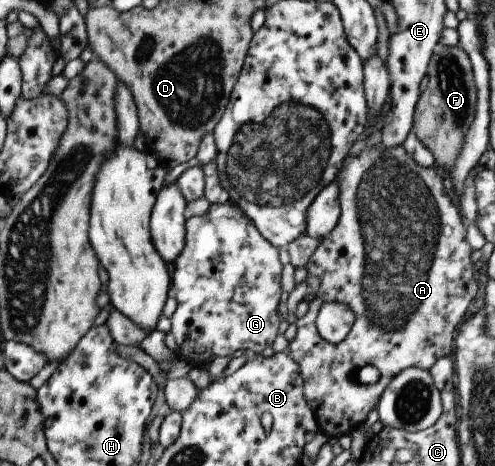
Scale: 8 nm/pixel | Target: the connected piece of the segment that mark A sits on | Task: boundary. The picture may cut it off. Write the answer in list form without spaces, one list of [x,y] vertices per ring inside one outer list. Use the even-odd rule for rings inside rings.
[[[381,140],[375,145],[366,147],[358,156],[345,160],[345,165],[338,178],[341,208],[339,221],[335,229],[332,229],[330,235],[320,240],[320,244],[317,246],[315,253],[313,253],[311,259],[309,259],[309,263],[306,265],[309,274],[311,273],[311,275],[317,275],[317,277],[319,277],[320,287],[315,298],[310,302],[307,313],[302,318],[297,319],[297,334],[288,347],[288,355],[299,364],[300,374],[304,379],[304,396],[316,417],[318,430],[325,433],[325,435],[333,441],[343,435],[351,434],[365,421],[365,419],[367,419],[369,411],[378,405],[381,394],[385,391],[391,379],[398,373],[413,366],[429,370],[432,365],[435,365],[435,362],[439,358],[453,353],[454,337],[455,333],[458,331],[458,325],[461,323],[461,319],[465,317],[467,307],[471,305],[471,300],[474,299],[475,295],[477,295],[477,291],[479,291],[477,282],[473,278],[473,270],[475,268],[471,260],[471,253],[473,253],[473,250],[471,246],[469,246],[467,240],[465,240],[466,227],[463,223],[464,218],[460,209],[453,204],[453,201],[447,196],[447,193],[445,193],[445,185],[443,185],[442,178],[441,175],[438,175],[435,168],[420,166],[407,153],[407,150],[403,146],[388,148],[382,144]],[[325,302],[344,303],[355,313],[356,320],[349,335],[338,344],[325,341],[316,328],[316,319],[320,307]],[[365,365],[372,365],[379,370],[380,376],[377,383],[373,383],[373,385],[361,385],[361,383],[357,381],[357,373],[359,373],[359,369],[365,367]]]

